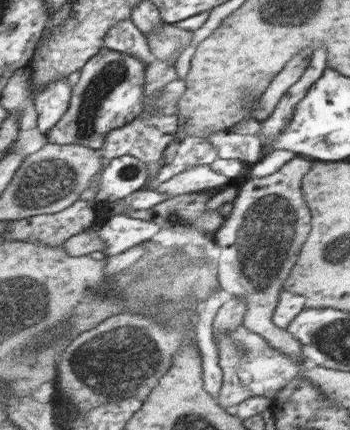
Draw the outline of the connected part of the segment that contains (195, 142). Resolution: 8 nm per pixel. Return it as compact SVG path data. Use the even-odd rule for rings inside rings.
M186 135L184 139L178 139L178 153L174 161L168 167L162 167L160 177L152 183L152 187L142 187L142 189L156 189L164 181L168 181L172 175L178 175L182 169L190 165L212 165L216 161L216 149L210 147L210 143L202 137Z

